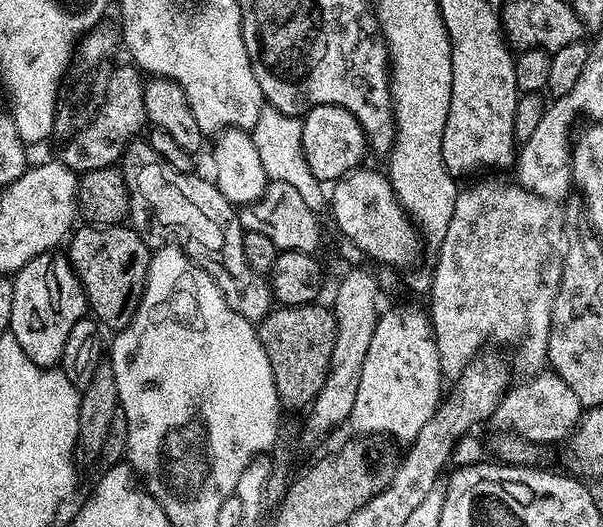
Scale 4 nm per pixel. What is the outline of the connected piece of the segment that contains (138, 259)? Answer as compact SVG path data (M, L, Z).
M125 223L104 227L86 224L84 228L78 228L68 238L69 263L85 289L85 299L92 316L106 330L120 331L131 323L141 302L145 281L149 277L151 250L145 240Z

